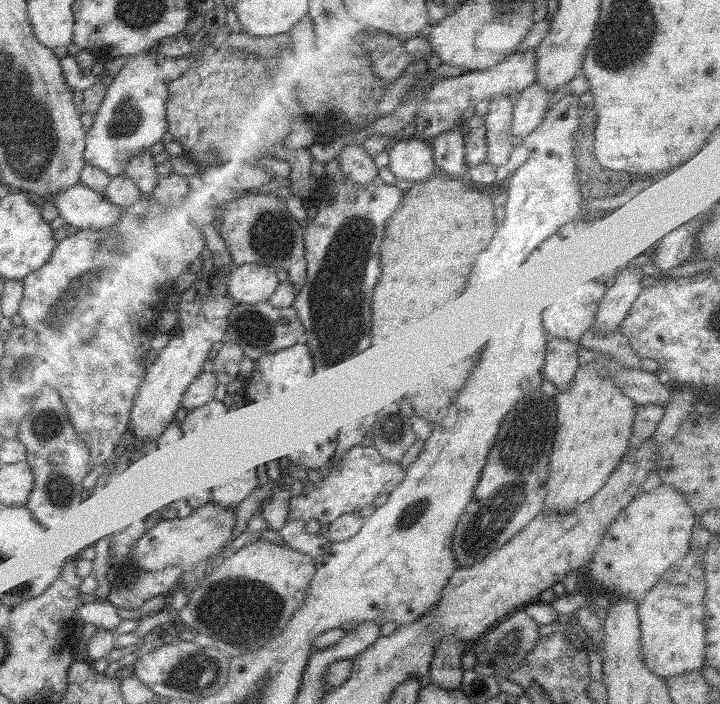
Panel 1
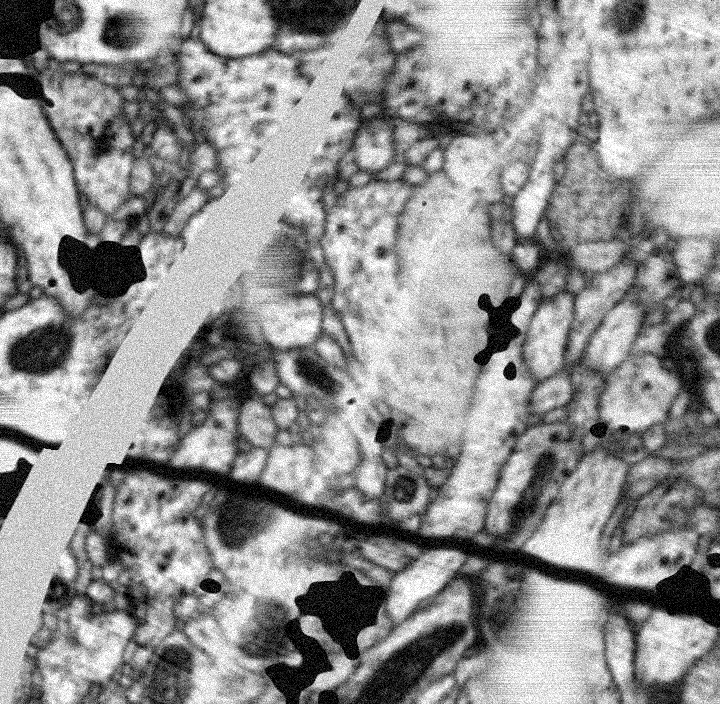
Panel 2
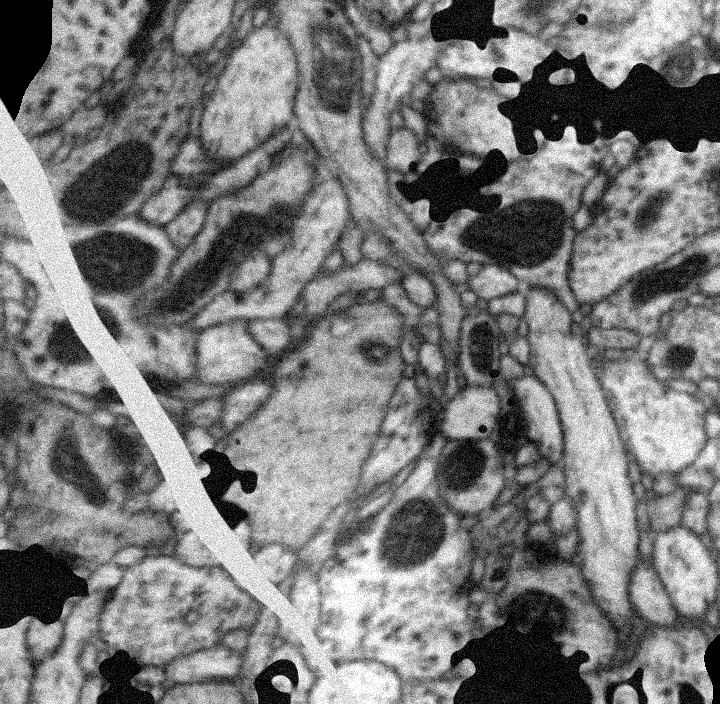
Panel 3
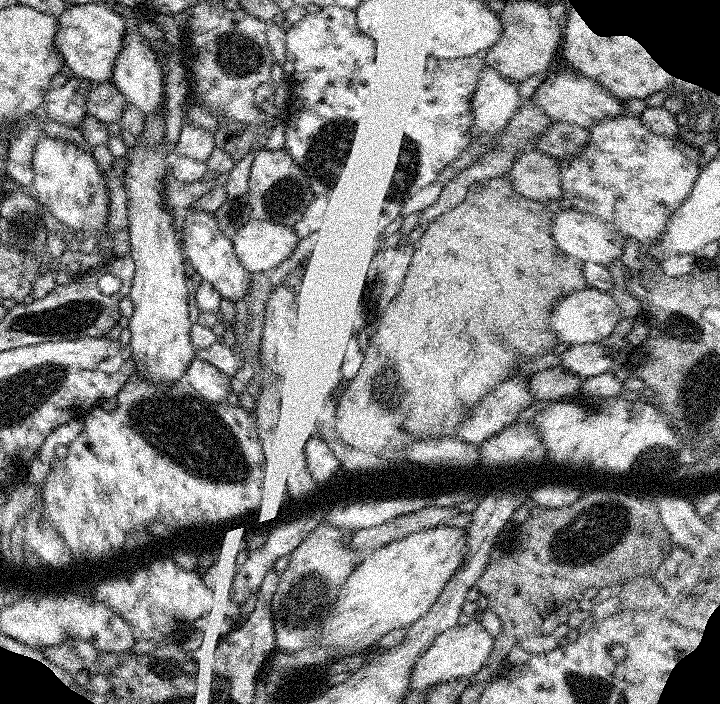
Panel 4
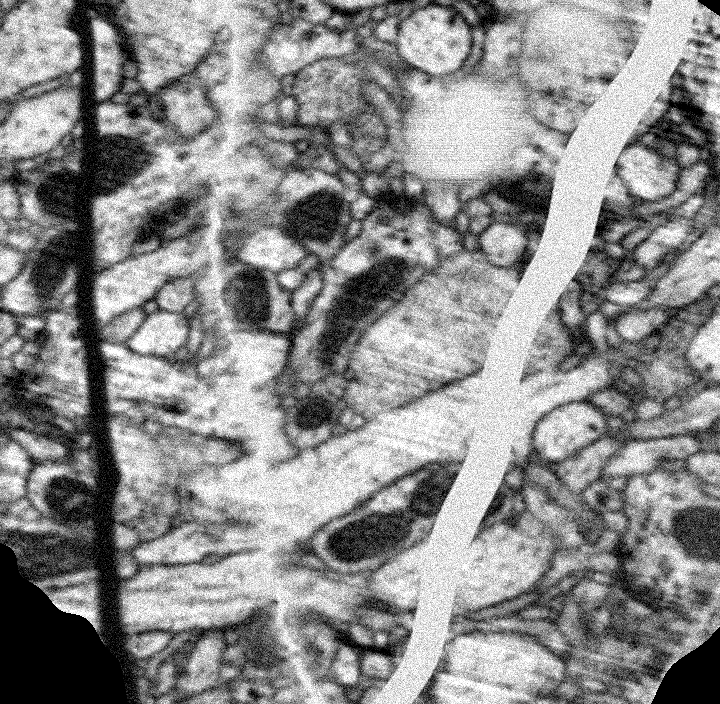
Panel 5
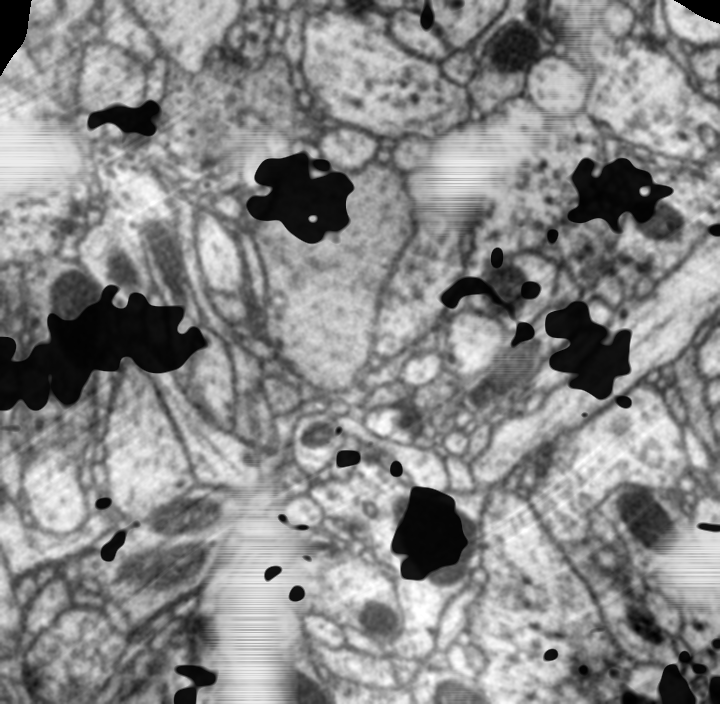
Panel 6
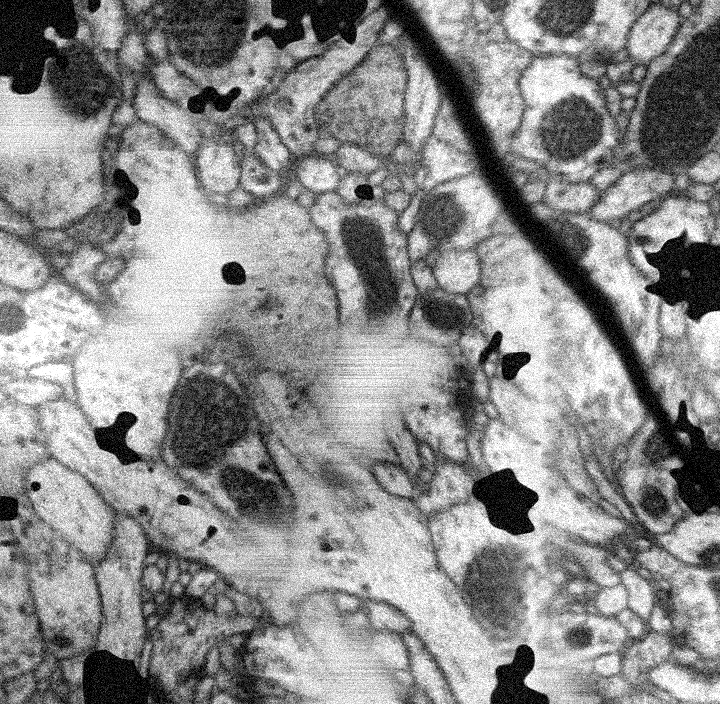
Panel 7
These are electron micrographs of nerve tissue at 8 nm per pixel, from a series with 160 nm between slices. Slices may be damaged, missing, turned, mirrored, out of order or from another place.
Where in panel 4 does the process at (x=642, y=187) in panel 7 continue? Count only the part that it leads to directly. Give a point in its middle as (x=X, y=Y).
(x=211, y=256)

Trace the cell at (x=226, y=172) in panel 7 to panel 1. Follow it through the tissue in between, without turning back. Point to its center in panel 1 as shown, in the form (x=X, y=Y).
(x=499, y=144)

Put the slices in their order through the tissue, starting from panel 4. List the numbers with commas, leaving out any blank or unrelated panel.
4, 3, 6, 2, 5, 1, 7

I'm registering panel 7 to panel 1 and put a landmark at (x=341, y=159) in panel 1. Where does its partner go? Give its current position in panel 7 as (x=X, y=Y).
(x=378, y=162)

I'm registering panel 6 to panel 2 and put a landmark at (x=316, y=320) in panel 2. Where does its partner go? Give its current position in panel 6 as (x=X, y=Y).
(x=449, y=337)

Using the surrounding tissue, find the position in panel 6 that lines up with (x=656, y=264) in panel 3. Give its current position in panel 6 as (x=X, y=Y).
(x=585, y=585)

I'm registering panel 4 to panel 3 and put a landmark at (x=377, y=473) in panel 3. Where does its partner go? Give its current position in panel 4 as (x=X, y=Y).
(x=417, y=236)

